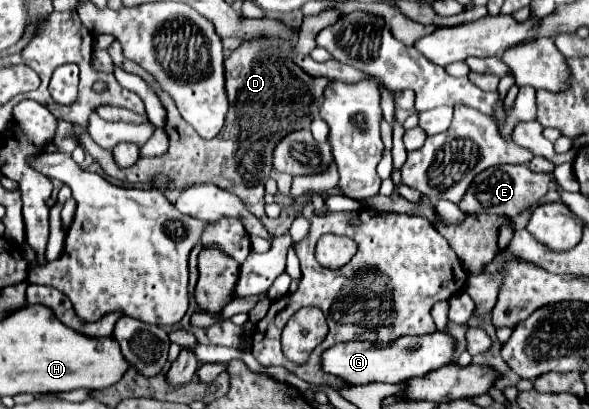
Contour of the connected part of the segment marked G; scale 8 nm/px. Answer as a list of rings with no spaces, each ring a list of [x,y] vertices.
[[[433,332],[425,336],[403,336],[389,344],[371,344],[367,340],[341,342],[323,352],[321,370],[329,376],[343,380],[349,386],[371,384],[371,382],[403,384],[407,378],[423,376],[435,368],[449,364],[453,350],[455,350],[455,340],[445,332]]]

